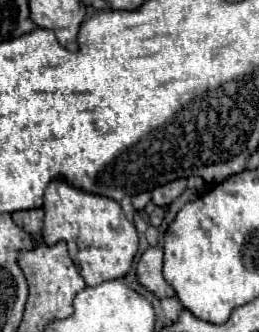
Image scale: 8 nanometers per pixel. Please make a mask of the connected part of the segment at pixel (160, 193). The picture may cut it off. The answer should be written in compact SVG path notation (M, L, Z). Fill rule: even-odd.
M183 178L167 182L167 184L153 190L153 202L157 206L169 206L177 196L181 196L183 190L185 190L185 180Z

